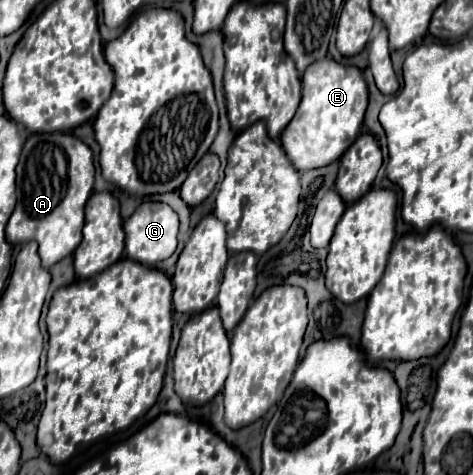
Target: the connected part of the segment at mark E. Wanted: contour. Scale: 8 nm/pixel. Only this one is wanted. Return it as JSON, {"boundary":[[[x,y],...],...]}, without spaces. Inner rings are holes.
{"boundary":[[[324,57],[324,59],[314,61],[312,65],[308,65],[308,69],[302,75],[302,101],[300,101],[300,107],[298,107],[294,119],[288,123],[288,127],[280,135],[280,143],[282,143],[288,159],[292,161],[292,165],[298,171],[308,171],[308,169],[316,169],[316,167],[326,167],[332,161],[340,159],[342,153],[352,145],[352,141],[360,133],[366,105],[368,105],[368,87],[366,87],[362,71],[358,67],[340,65],[330,57]]]}

